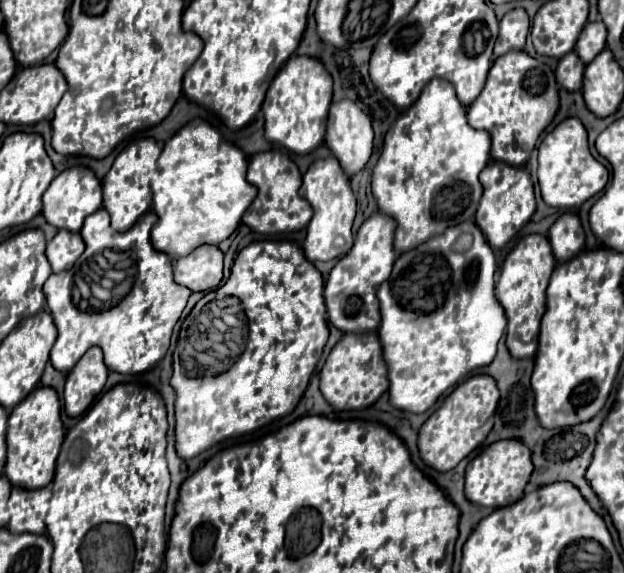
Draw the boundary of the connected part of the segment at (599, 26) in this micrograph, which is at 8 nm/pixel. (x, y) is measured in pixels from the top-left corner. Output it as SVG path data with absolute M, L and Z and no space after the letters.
M601 20L587 22L587 26L583 28L583 32L577 40L575 52L587 64L587 62L591 62L591 58L595 58L595 54L599 54L605 48L605 40L607 40L605 24Z

